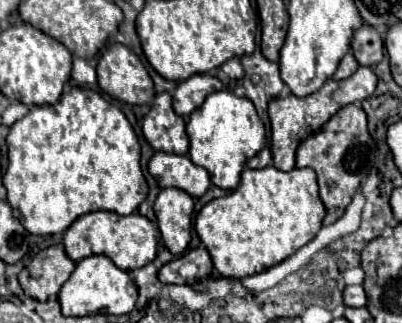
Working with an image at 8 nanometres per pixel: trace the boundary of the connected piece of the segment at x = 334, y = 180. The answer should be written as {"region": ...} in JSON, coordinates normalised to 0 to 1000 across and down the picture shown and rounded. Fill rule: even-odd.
{"region":[[[873,319],[848,331],[784,418],[769,418],[739,461],[739,517],[774,517],[789,536],[794,604],[808,628],[813,666],[803,697],[833,690],[893,591],[898,560],[918,542],[933,505],[938,449],[913,406],[913,356],[898,325]]]}

